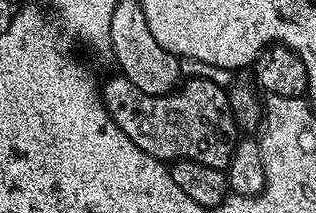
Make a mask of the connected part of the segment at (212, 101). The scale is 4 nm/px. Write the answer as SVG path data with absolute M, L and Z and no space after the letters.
M115 75L107 85L101 86L102 103L106 107L106 114L128 135L140 151L152 155L157 161L163 163L173 162L175 159L184 161L199 161L208 167L226 169L229 161L233 157L235 145L240 140L240 130L234 117L230 112L230 99L227 90L217 85L214 81L209 81L206 77L194 77L190 82L179 84L175 92L165 93L159 97L148 95L130 82L124 76Z

